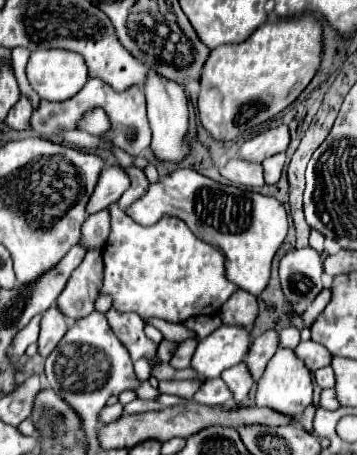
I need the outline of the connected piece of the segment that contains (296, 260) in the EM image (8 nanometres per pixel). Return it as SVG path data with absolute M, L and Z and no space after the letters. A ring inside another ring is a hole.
M314 248L288 252L280 260L280 282L290 304L310 304L322 286L322 256Z

